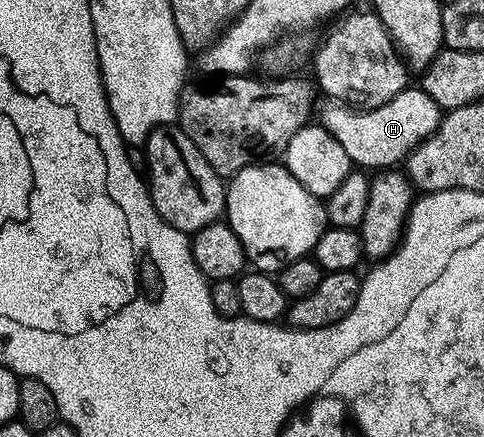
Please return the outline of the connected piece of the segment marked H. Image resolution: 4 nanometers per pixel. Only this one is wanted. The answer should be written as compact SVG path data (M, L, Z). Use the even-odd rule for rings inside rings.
M421 88L402 90L393 100L372 110L356 109L342 104L327 104L321 125L345 148L345 154L356 167L395 168L412 150L424 142L439 127L441 111Z

